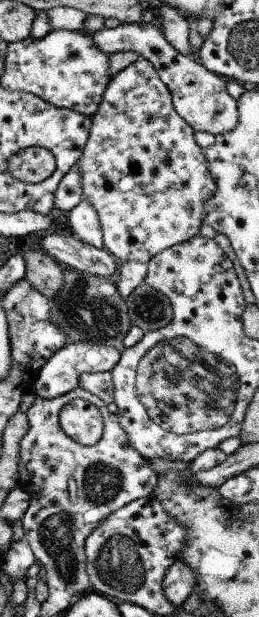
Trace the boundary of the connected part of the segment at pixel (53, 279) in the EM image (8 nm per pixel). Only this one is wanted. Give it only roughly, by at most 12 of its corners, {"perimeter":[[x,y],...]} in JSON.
{"perimeter":[[39,250],[24,251],[25,275],[48,300],[62,286],[62,266]]}

